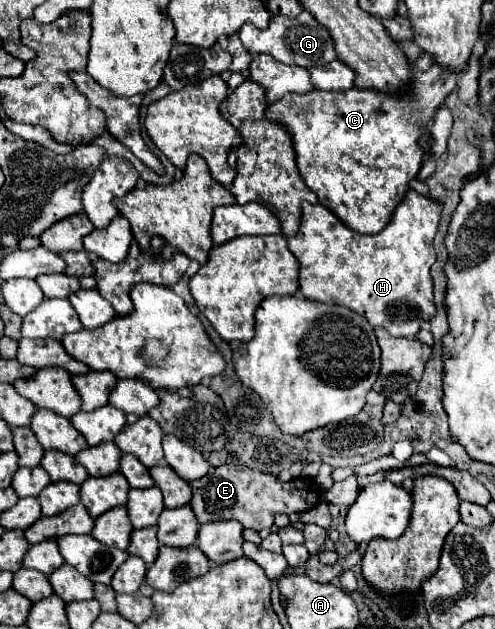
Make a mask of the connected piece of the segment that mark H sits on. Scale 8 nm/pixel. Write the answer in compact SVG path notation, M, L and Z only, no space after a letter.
M408 190L398 204L390 224L372 236L352 232L326 206L304 202L300 230L288 238L288 248L300 262L300 294L308 300L346 306L392 336L416 336L422 322L436 314L430 268L436 262L432 240L438 220L440 204L414 190Z

